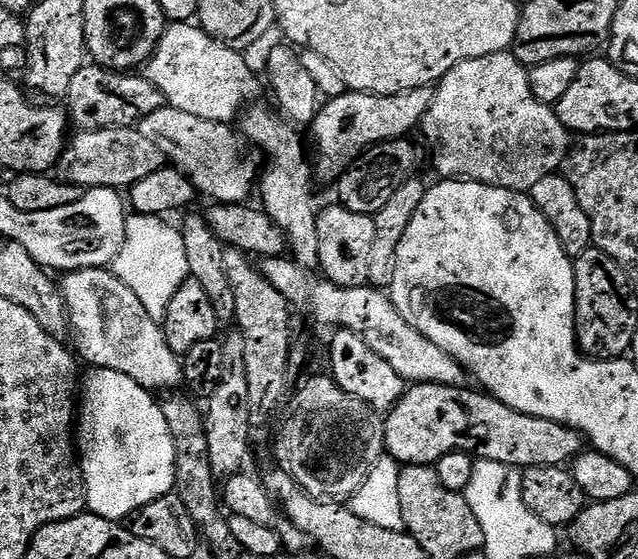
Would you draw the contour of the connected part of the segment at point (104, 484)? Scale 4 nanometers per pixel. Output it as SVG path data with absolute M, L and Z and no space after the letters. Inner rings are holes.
M98 368L86 372L84 378L82 375L81 393L77 398L77 453L87 489L87 510L110 522L122 523L134 510L174 491L173 436L169 436L162 405L152 391L121 372Z

